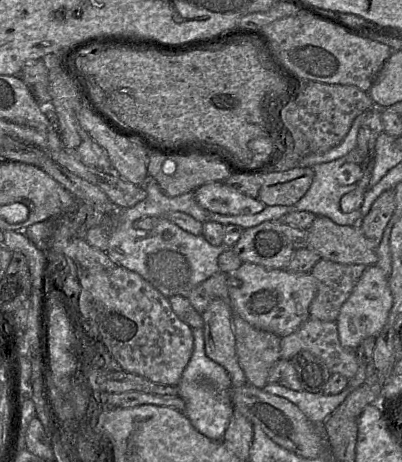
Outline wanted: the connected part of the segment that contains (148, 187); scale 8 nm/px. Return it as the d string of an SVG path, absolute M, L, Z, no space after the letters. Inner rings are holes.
M148 172L144 182L138 186L143 186L146 191L146 198L144 200L131 208L119 208L114 213L105 214L116 217L116 229L110 237L106 253L111 261L117 266L123 266L124 268L139 274L168 299L176 295L188 298L189 293L196 286L220 271L218 266L219 255L225 250L232 248L227 247L224 243L219 246L213 246L203 235L196 236L188 233L173 222L167 220L166 213L183 212L201 223L213 221L225 226L232 224L248 229L265 221L282 222L282 219L286 214L297 210L295 206L274 205L266 206L260 213L254 215L222 215L201 207L195 200L194 192L188 192L176 197L167 196L158 183L148 175Z

